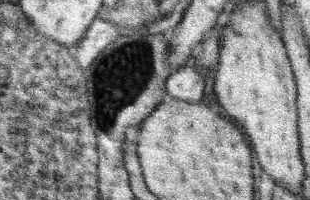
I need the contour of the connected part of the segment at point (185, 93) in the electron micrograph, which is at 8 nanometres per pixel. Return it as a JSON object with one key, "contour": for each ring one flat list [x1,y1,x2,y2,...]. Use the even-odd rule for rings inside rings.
{"contour":[[190,59,182,68,173,71,165,81,166,93,173,98,199,102,204,97,205,79,196,68,194,59]]}

